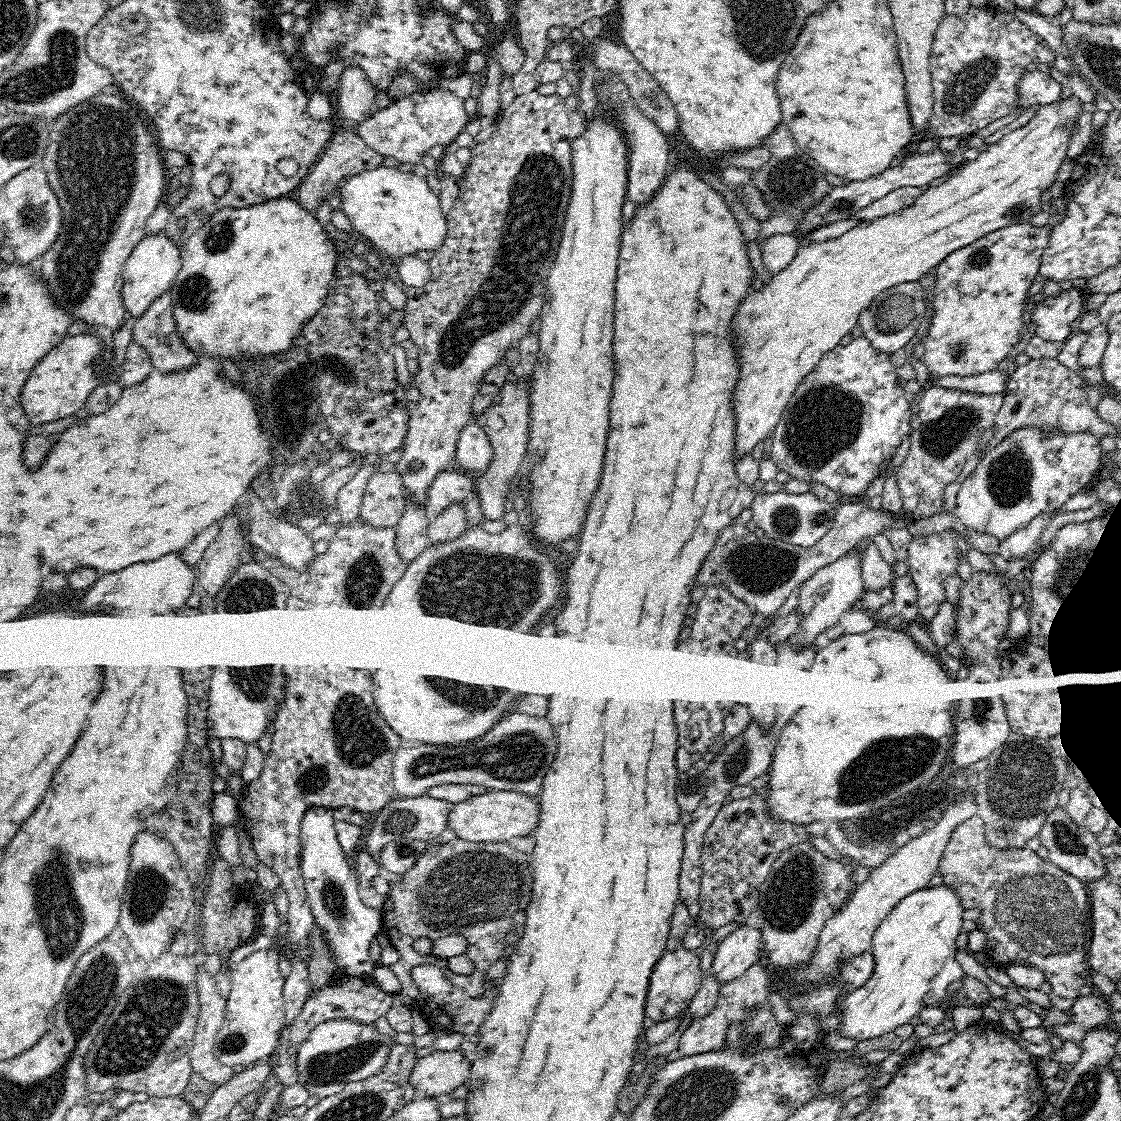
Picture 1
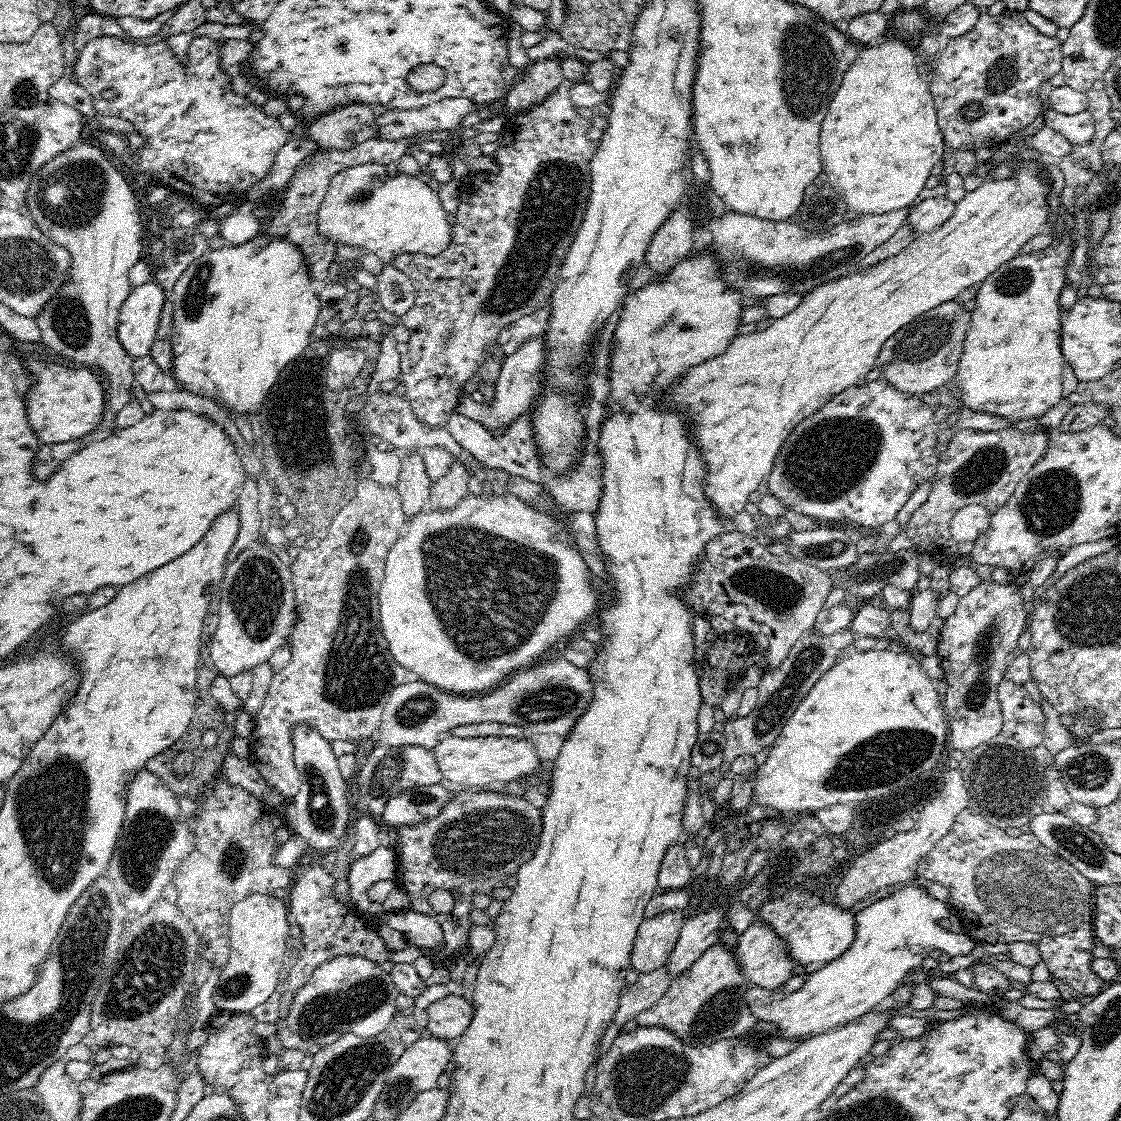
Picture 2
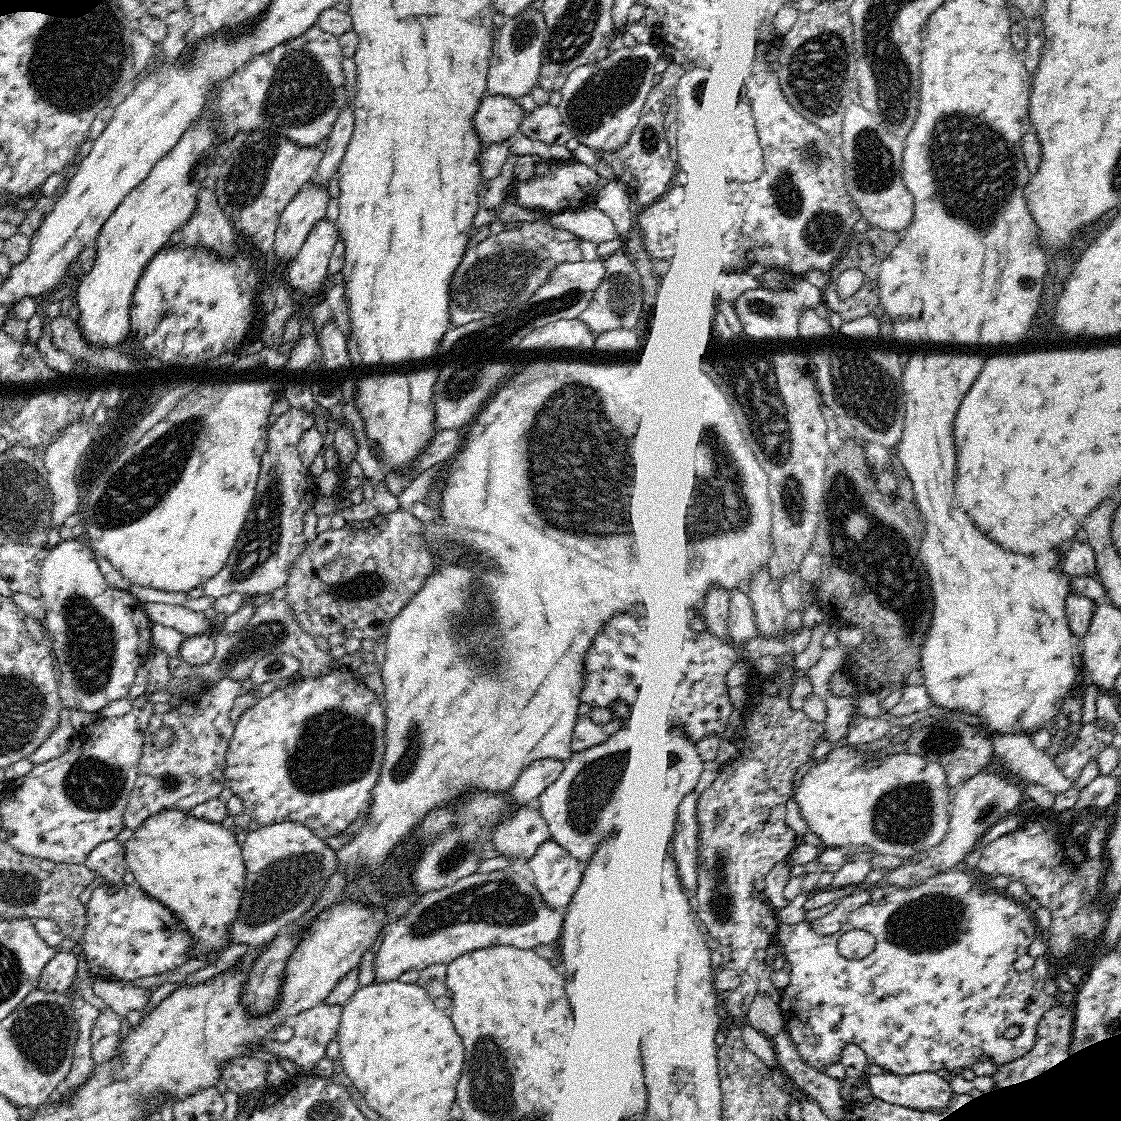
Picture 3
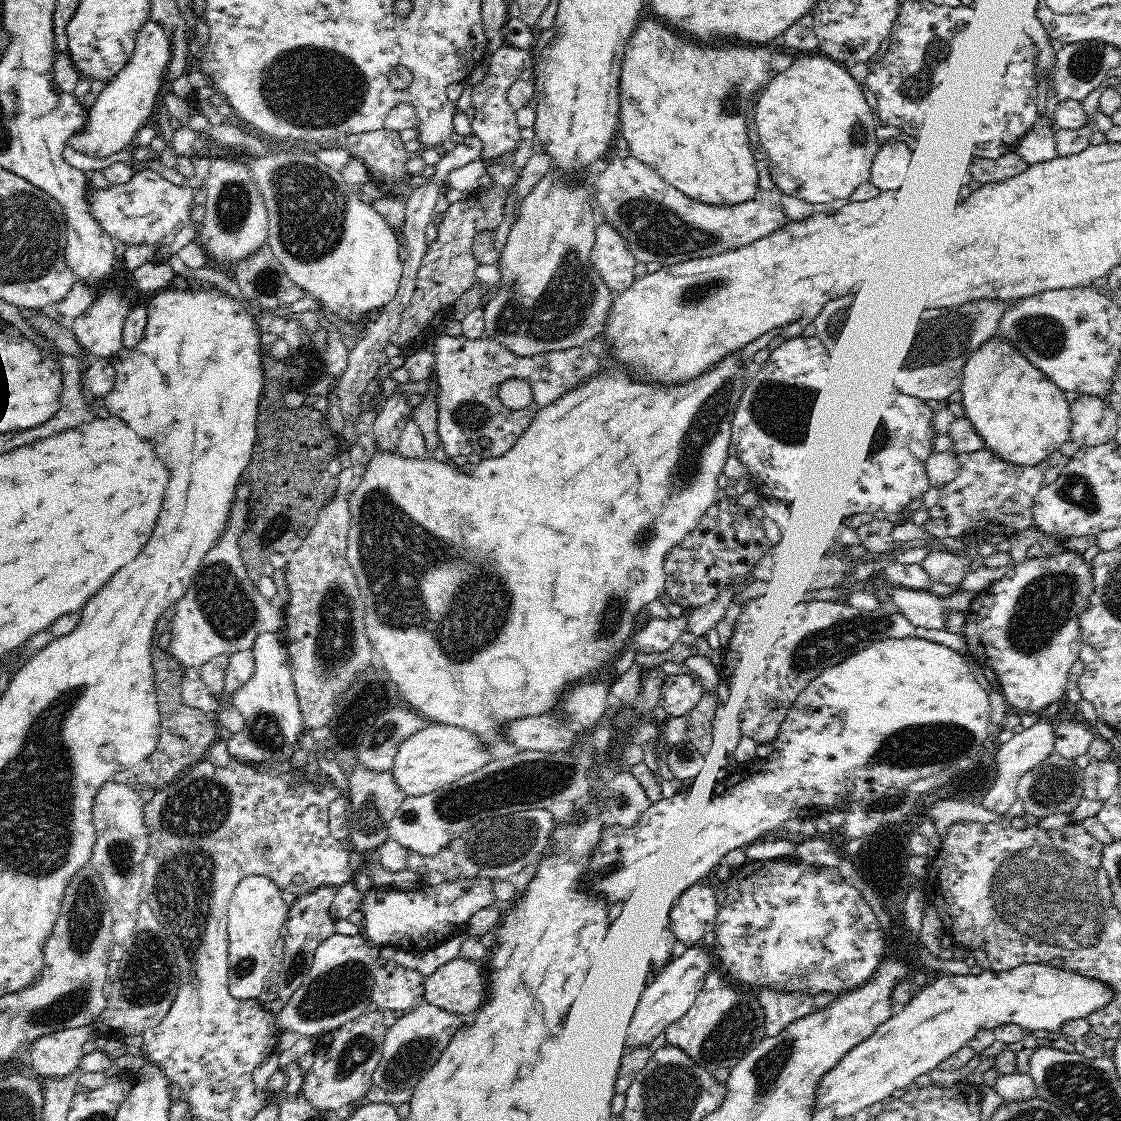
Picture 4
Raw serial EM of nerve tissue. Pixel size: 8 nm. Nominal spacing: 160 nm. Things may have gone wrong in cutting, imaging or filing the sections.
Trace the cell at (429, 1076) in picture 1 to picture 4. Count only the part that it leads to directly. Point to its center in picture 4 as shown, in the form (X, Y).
(458, 986)

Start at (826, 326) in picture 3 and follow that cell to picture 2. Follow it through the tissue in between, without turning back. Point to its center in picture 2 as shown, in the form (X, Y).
(340, 671)

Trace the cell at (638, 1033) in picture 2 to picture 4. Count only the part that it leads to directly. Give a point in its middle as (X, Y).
(665, 1102)

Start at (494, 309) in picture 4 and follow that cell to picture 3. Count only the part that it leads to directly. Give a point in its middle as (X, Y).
(595, 797)

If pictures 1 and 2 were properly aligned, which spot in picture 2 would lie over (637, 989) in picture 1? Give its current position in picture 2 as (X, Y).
(616, 952)

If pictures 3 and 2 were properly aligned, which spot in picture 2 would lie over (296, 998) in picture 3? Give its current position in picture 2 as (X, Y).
(952, 222)

